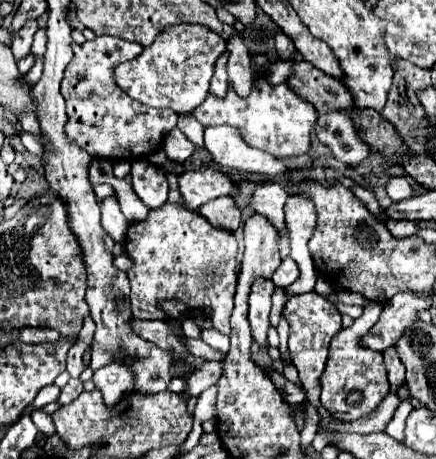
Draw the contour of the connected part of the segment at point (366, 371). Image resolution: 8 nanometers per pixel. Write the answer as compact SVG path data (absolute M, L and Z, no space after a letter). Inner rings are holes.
M368 303L364 307L364 315L354 319L350 327L340 329L336 337L330 343L328 351L328 361L324 367L324 373L320 375L322 383L322 405L340 421L354 421L360 417L370 415L390 393L390 383L386 377L386 367L384 367L384 357L382 353L376 353L368 347L360 347L360 337L364 337L372 325L378 321L382 313L380 303Z

